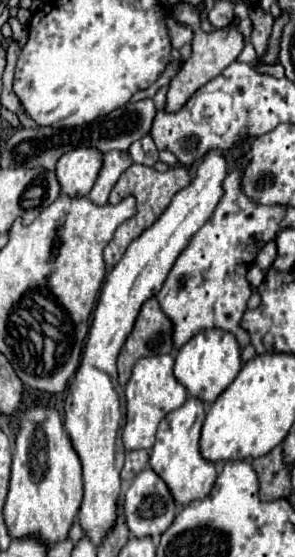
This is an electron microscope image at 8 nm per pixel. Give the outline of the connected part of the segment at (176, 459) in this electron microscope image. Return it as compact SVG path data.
M189 398L181 408L169 412L157 430L157 442L149 456L149 466L159 474L159 478L167 484L173 500L181 506L191 500L203 500L207 492L211 492L211 484L215 484L215 466L207 462L199 452L199 432L205 420L203 402L197 398Z

